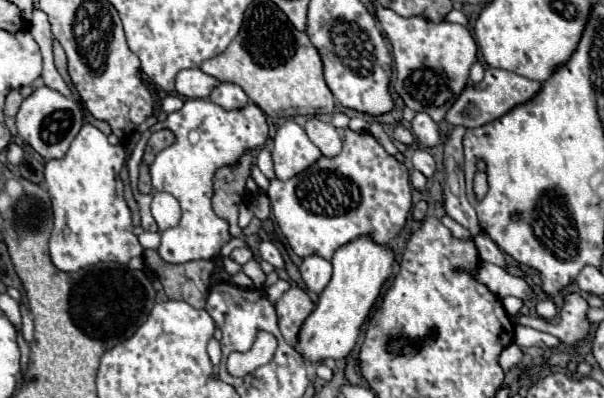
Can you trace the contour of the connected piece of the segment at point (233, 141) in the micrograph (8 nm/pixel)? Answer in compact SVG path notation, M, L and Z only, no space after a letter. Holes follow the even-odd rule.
M185 100L181 110L175 110L167 116L165 122L155 124L151 130L147 130L139 144L135 146L127 168L131 178L131 188L137 198L139 210L141 210L141 226L143 230L155 232L157 224L151 216L149 204L155 192L169 192L173 194L181 204L181 222L175 228L169 228L161 236L159 256L167 262L189 262L189 260L211 260L219 254L219 250L229 242L229 224L219 218L211 208L213 198L213 174L221 166L235 165L246 150L254 150L267 140L267 122L265 114L255 106L253 102L247 104L243 110L223 110L221 106L213 104L211 100ZM155 130L171 130L175 134L175 142L159 152L155 156L155 162L151 164L151 180L153 188L149 194L141 194L137 190L137 172L141 164L141 156L145 150L145 142Z

